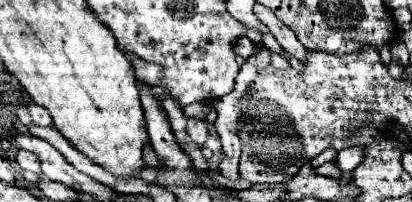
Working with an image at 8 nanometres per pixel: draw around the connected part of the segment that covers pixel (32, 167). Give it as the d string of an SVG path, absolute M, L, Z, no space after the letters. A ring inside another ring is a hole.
M18 149L16 153L16 161L24 171L32 171L32 173L40 173L40 159L34 153L28 153L24 149Z

